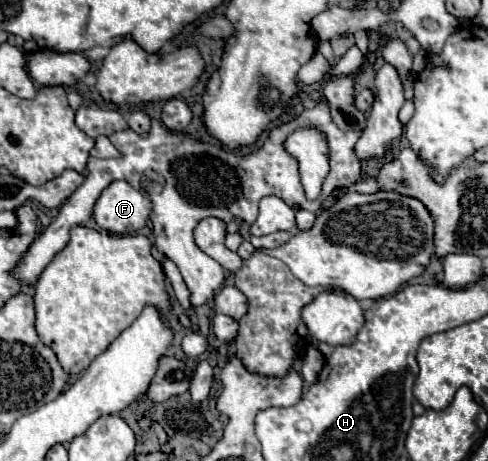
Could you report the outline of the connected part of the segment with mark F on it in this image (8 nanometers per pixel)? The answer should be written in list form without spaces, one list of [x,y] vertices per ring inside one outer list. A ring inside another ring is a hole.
[[[126,181],[110,183],[94,205],[96,223],[114,233],[128,235],[142,229],[150,215],[150,201]]]

